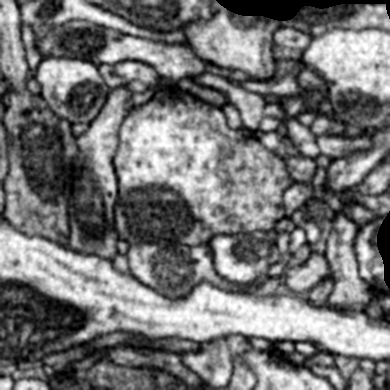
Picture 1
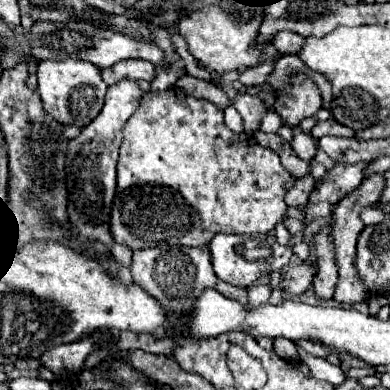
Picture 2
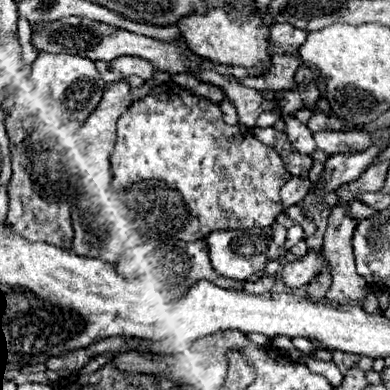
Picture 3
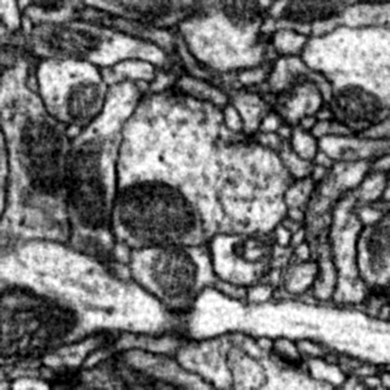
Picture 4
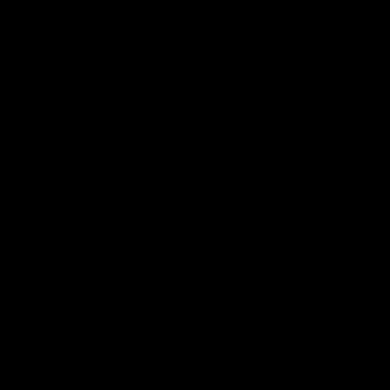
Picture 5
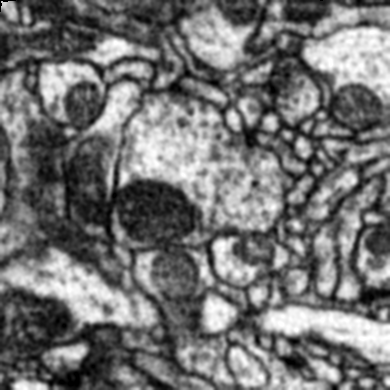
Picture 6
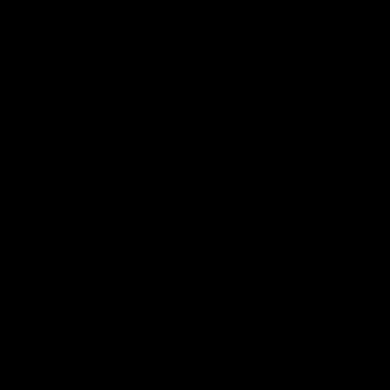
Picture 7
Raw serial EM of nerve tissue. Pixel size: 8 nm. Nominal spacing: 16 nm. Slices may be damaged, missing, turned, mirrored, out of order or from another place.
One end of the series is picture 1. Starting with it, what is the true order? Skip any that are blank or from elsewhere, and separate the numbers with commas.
1, 3, 4, 2, 6

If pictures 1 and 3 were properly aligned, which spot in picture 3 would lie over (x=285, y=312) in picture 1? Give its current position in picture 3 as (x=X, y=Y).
(x=282, y=308)

